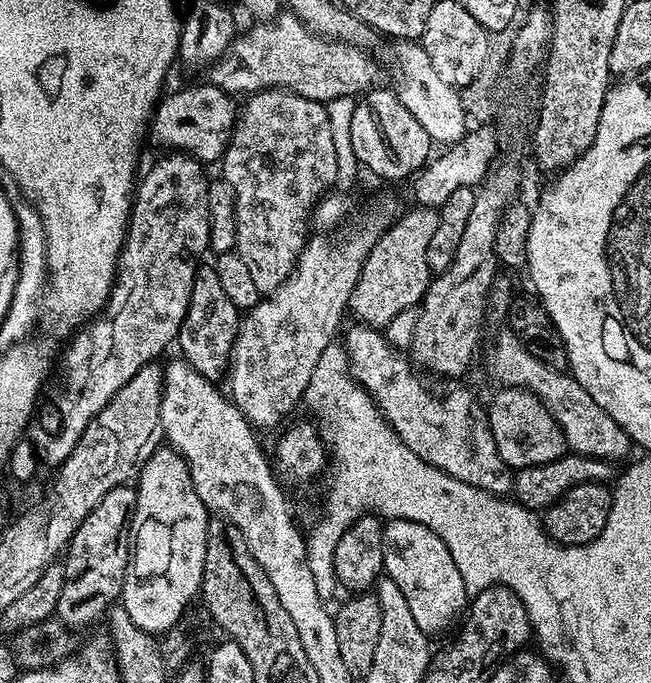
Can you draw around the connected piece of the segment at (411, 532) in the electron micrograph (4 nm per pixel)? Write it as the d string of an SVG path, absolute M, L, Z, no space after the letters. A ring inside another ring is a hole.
M408 519L388 520L383 530L383 564L387 579L397 583L413 612L414 622L423 633L435 636L461 619L470 593L450 550L429 527Z

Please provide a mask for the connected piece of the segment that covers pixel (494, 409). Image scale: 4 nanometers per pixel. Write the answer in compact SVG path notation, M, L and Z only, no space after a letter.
M501 387L492 396L486 411L486 423L492 430L492 437L498 446L498 454L509 468L525 468L546 464L565 455L564 435L558 422L550 415L541 400L527 388Z

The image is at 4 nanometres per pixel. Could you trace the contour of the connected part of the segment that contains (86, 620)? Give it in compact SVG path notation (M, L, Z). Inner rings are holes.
M131 483L118 486L86 514L72 536L63 557L64 581L56 616L65 629L84 628L103 617L120 600L120 591L130 563L132 515L136 512L136 489Z

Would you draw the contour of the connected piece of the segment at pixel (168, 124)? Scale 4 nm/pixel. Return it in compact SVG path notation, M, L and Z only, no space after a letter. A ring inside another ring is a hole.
M201 82L193 88L180 88L177 92L161 95L150 121L150 136L164 147L164 150L175 150L196 157L205 165L219 161L224 155L224 148L228 145L228 137L232 134L232 127L236 124L238 104L235 104L233 93L224 92L218 86Z

